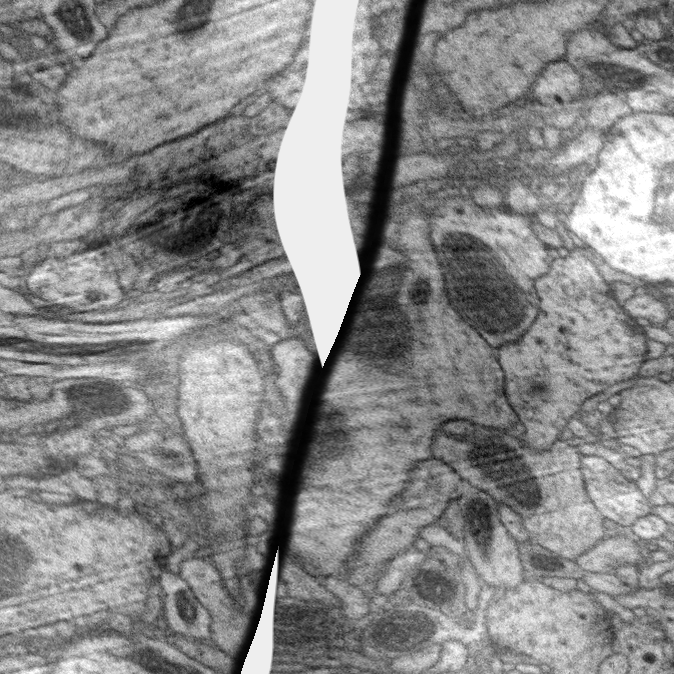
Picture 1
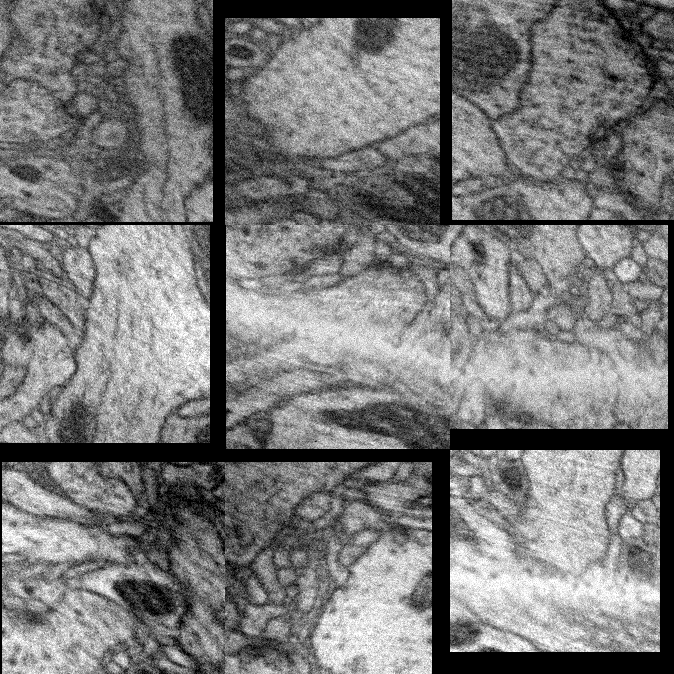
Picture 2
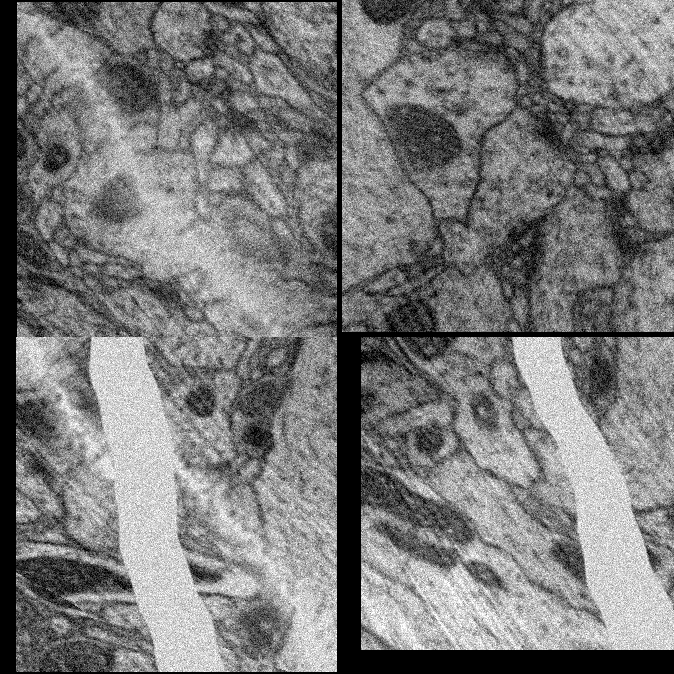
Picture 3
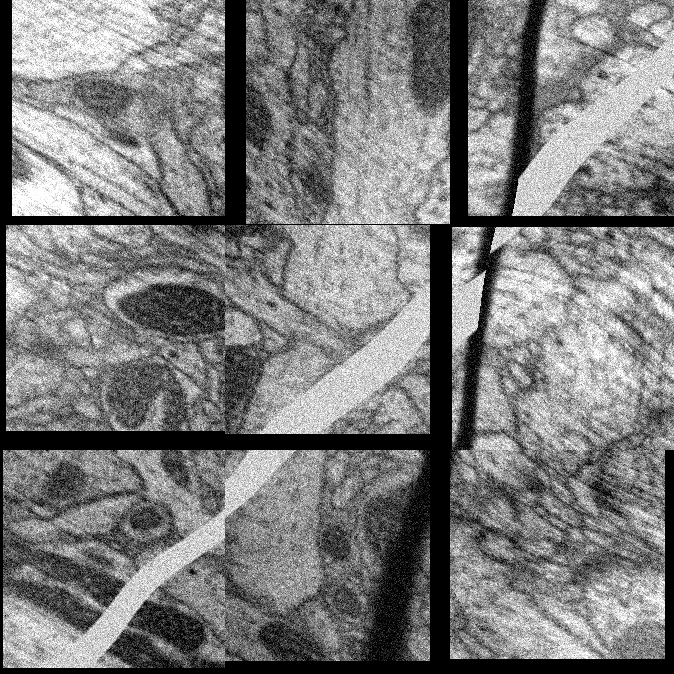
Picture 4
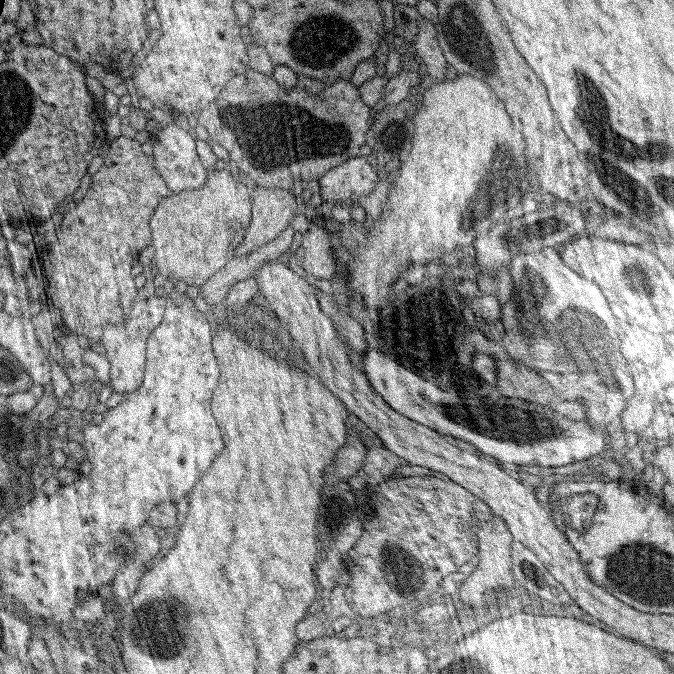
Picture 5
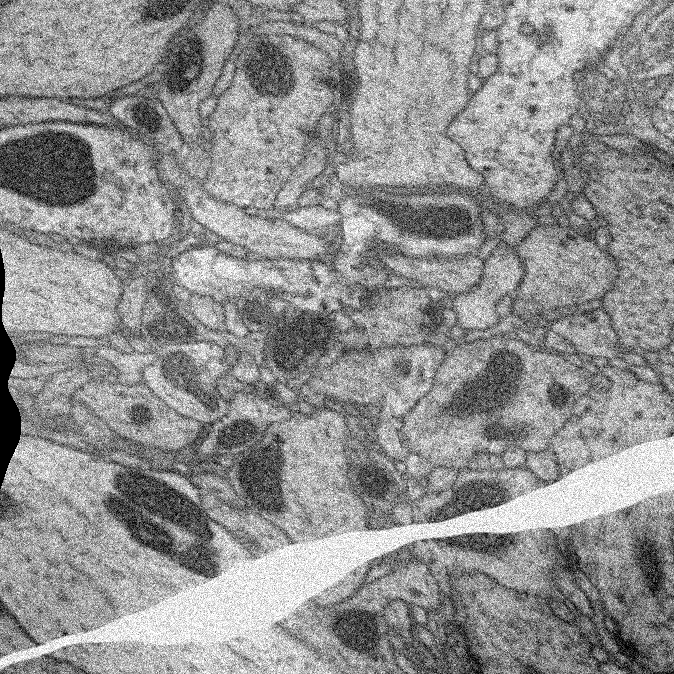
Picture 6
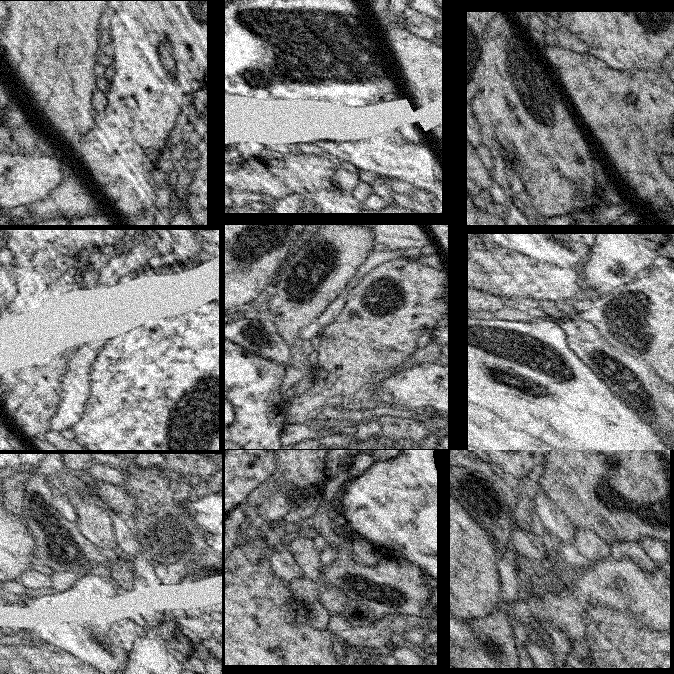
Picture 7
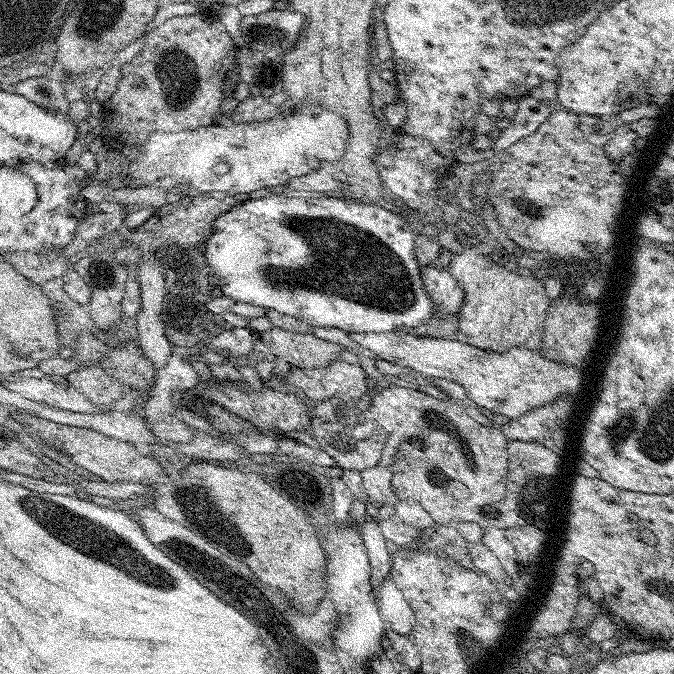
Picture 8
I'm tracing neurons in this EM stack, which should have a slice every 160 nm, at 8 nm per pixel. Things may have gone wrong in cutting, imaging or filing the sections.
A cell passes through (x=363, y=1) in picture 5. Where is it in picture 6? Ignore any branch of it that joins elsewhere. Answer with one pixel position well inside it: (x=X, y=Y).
(x=515, y=548)

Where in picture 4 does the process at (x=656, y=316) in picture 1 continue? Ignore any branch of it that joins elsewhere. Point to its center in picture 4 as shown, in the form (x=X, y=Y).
(x=665, y=208)

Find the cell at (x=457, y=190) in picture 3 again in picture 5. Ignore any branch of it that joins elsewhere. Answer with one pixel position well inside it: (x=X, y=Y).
(x=154, y=441)

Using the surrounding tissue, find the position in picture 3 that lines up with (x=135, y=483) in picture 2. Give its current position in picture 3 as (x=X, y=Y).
(x=44, y=485)

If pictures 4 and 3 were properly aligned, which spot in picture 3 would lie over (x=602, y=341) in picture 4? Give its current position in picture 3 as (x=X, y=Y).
(x=573, y=197)

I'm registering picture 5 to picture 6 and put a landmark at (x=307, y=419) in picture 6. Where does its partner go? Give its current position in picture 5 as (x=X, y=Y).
(x=438, y=243)

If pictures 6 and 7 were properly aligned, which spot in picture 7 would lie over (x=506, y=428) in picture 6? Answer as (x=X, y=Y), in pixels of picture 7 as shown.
(x=646, y=514)

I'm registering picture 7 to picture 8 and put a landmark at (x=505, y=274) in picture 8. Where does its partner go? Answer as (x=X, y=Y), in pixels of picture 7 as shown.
(x=420, y=37)

